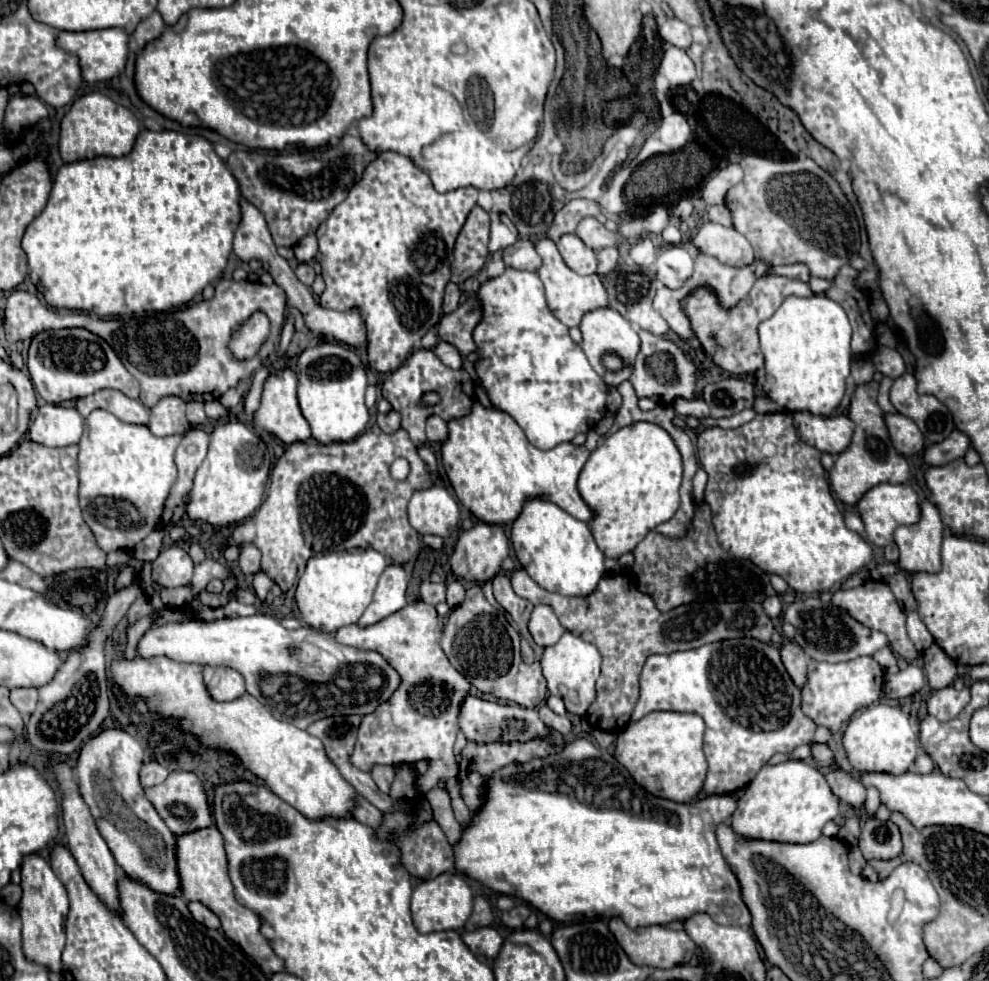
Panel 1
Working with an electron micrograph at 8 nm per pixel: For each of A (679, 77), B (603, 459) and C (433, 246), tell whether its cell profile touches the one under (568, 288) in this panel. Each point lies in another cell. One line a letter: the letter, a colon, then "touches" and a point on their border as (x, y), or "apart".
A: apart
B: apart
C: apart

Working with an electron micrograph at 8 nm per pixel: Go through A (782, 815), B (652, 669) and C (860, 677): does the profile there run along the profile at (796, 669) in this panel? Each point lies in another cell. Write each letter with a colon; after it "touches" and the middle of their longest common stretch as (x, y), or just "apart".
A: apart
B: touches (786, 669)
C: touches (807, 674)

